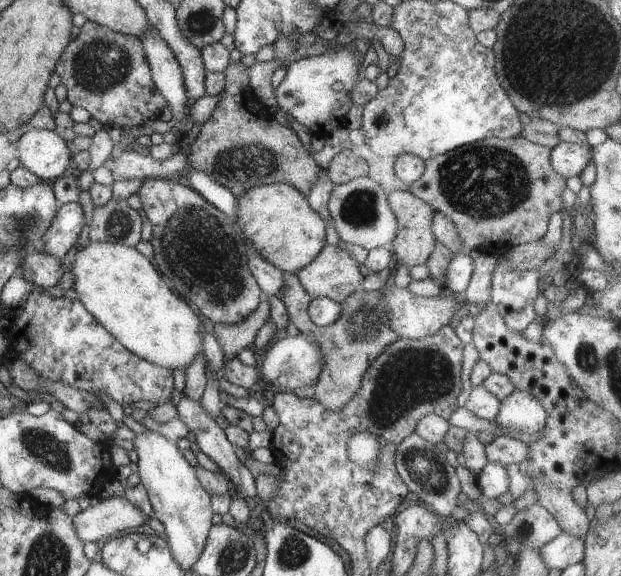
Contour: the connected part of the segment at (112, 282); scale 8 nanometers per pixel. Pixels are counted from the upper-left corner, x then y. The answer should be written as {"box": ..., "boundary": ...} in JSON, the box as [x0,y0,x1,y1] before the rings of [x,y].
{"box":[67,242,204,370],"boundary":[[[91,242],[81,245],[73,256],[67,257],[67,270],[72,272],[77,299],[96,321],[116,338],[131,354],[148,360],[167,370],[187,370],[196,356],[204,353],[202,344],[203,322],[192,312],[190,306],[170,289],[164,277],[146,258],[136,250],[119,243]]]}

